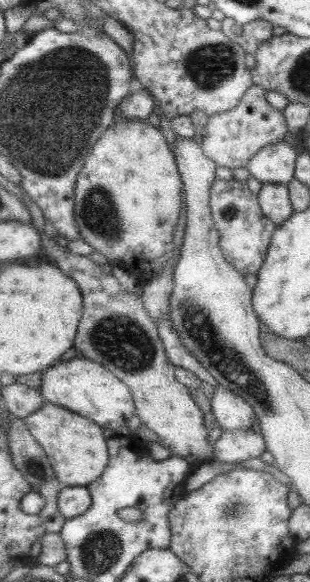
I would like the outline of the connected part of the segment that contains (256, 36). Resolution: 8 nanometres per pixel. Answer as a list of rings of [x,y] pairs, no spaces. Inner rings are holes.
[[[230,18],[221,21],[221,31],[231,41],[238,43],[249,55],[254,55],[260,43],[267,41],[271,35],[273,25],[265,20],[254,20],[250,23],[237,25]]]

